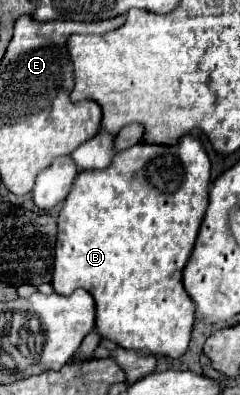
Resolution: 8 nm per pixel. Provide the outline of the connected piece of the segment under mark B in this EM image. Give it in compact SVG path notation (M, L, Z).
M186 135L178 145L134 145L114 155L106 169L80 171L58 215L52 287L58 295L86 289L96 301L96 331L122 349L180 357L190 341L194 303L182 287L182 269L194 247L208 207L210 159L198 139Z

